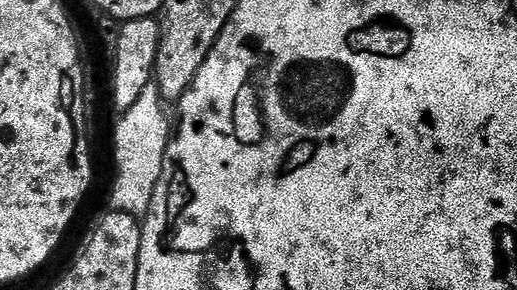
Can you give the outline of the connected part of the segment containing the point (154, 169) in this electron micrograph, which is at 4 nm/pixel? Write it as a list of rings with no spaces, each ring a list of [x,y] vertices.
[[[157,85],[144,88],[139,100],[124,112],[114,126],[114,187],[110,190],[110,206],[115,210],[143,219],[150,210],[160,172],[164,168],[166,146],[172,137],[172,122],[166,119],[167,107]]]

